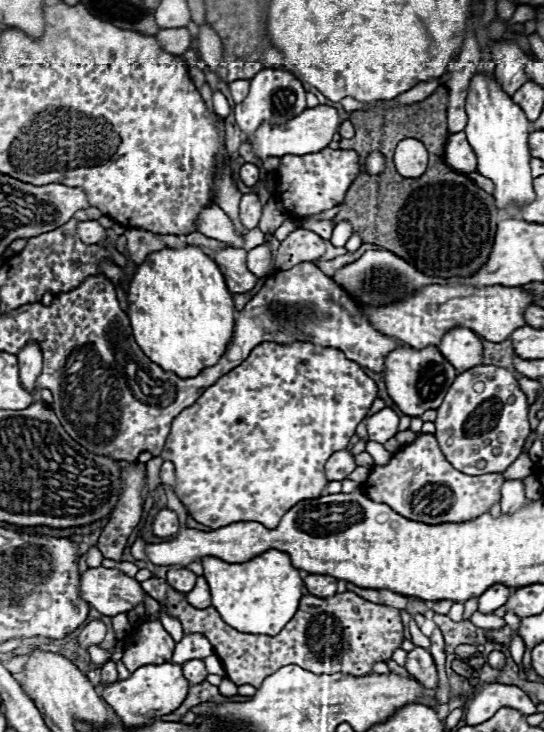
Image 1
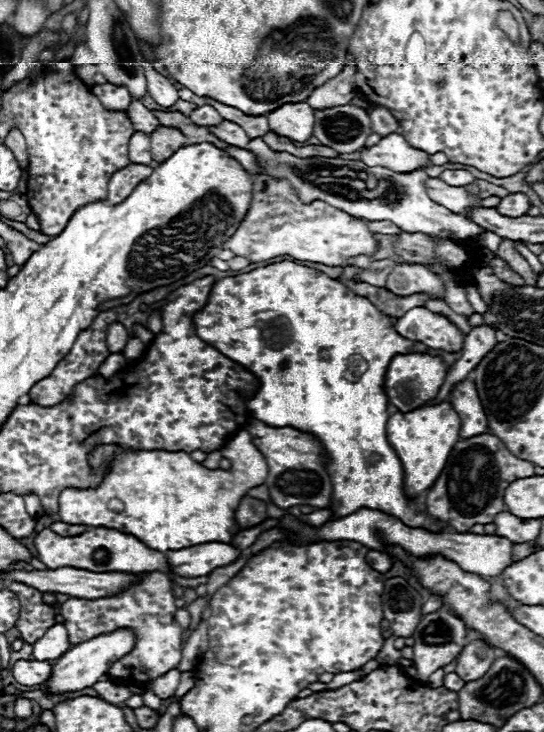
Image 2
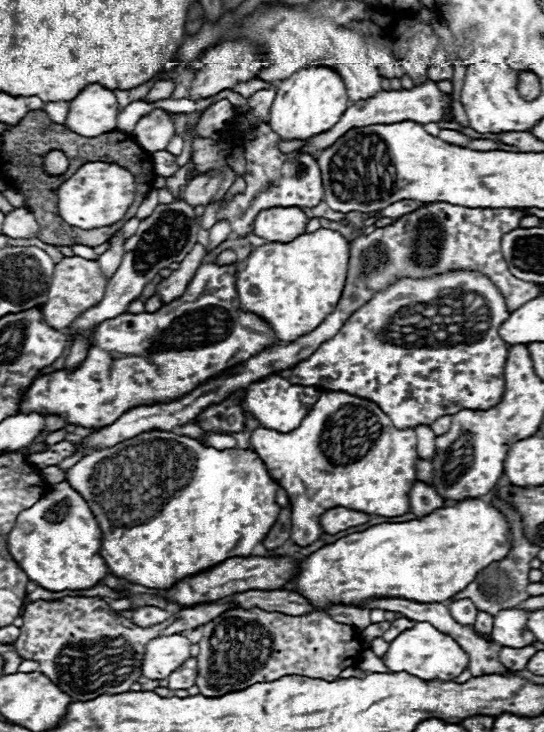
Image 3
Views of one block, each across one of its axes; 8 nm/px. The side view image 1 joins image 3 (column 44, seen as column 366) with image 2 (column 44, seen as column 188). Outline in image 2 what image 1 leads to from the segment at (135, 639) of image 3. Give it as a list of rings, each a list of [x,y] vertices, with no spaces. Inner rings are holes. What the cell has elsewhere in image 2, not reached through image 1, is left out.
[[[10,582],[8,588],[18,596],[22,604],[22,612],[14,626],[26,644],[34,644],[44,636],[48,628],[56,624],[56,610],[42,602],[42,594],[36,588],[30,588],[22,582]]]

